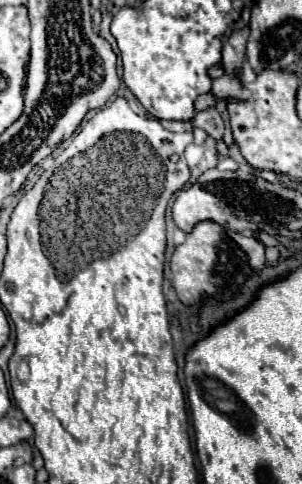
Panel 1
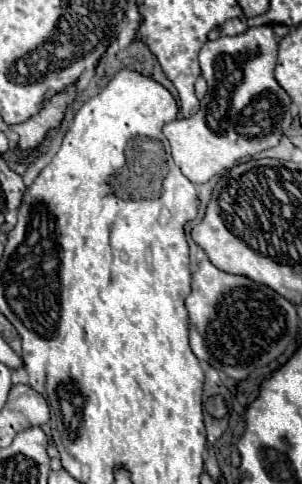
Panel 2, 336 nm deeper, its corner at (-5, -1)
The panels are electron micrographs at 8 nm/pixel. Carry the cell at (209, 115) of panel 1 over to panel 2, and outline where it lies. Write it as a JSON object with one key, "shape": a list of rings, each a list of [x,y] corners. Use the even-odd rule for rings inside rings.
{"shape":[[[230,19],[226,21],[222,26],[220,34],[225,36],[235,36],[245,33],[248,30],[248,28],[249,27],[244,19]]]}

